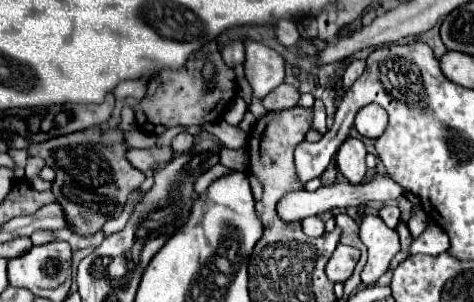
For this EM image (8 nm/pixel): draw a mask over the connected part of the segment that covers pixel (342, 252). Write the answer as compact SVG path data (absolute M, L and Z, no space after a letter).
M337 244L333 256L327 262L327 276L331 282L345 282L351 274L355 264L359 262L359 250L345 246L345 244Z

